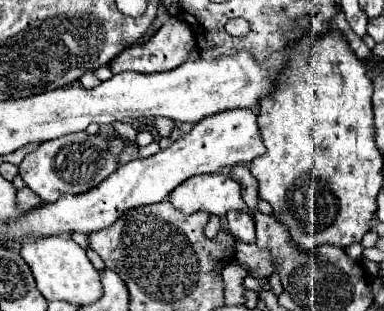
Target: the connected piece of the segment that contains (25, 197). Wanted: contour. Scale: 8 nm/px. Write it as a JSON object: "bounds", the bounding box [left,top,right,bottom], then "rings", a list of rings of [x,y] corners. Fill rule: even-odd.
{"bounds":[16,186,42,212],"rings":[[[24,186],[22,190],[16,192],[16,204],[18,204],[18,208],[20,208],[22,212],[28,212],[28,210],[32,210],[34,206],[42,204],[42,200],[40,200],[38,196],[34,196],[34,192],[32,192],[30,188]]]}

